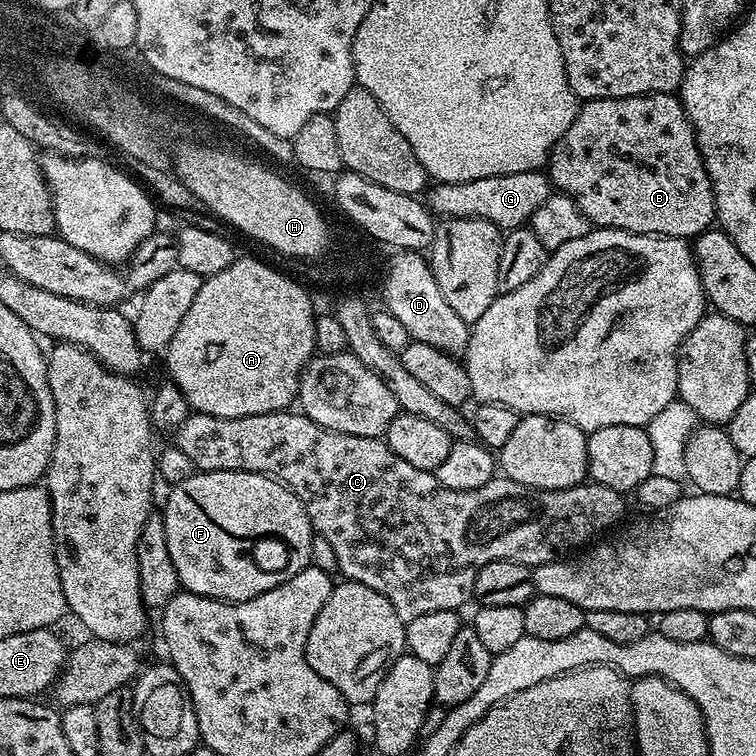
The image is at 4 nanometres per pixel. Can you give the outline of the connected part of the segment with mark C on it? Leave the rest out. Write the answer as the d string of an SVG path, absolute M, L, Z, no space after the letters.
M285 410L283 412L267 412L266 414L250 414L242 418L218 418L210 414L192 412L186 418L186 422L182 422L174 429L174 437L176 436L174 446L178 450L182 450L182 454L186 454L186 458L190 458L190 462L194 462L196 469L201 472L257 472L263 476L270 476L274 480L279 480L280 483L286 485L302 502L315 535L326 538L326 542L330 542L334 555L338 558L339 575L342 574L341 577L344 580L362 582L362 586L370 586L370 590L378 590L378 594L382 594L382 598L386 598L386 602L390 602L390 606L394 606L394 610L398 610L398 618L402 618L406 622L420 617L421 614L431 614L433 610L463 609L463 604L468 599L470 601L473 599L474 582L478 578L478 570L482 570L482 566L499 560L513 560L529 566L559 560L565 554L571 553L573 550L595 541L601 534L607 533L609 531L607 528L611 524L618 523L620 515L624 512L625 497L621 493L610 490L610 486L591 482L575 484L566 490L546 490L545 488L531 488L525 484L519 484L500 474L490 482L486 482L486 486L478 486L478 490L466 490L465 492L450 490L438 482L435 472L418 470L418 466L410 466L410 462L398 458L398 454L394 454L394 450L390 450L390 446L383 439L375 436L355 436L345 432L329 432L327 428L318 426L306 415L291 416L292 414L291 411Z

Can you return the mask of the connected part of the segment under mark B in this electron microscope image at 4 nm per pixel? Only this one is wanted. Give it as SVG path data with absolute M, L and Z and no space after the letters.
M655 92L649 96L631 96L630 98L606 98L605 100L586 100L579 105L574 122L570 122L570 130L552 148L546 165L546 175L557 193L568 196L582 210L589 225L598 228L617 228L634 234L647 236L678 236L695 238L713 227L716 219L716 203L712 193L712 183L706 174L706 166L700 157L696 145L696 135L692 132L692 123L680 104L679 95L671 92Z

